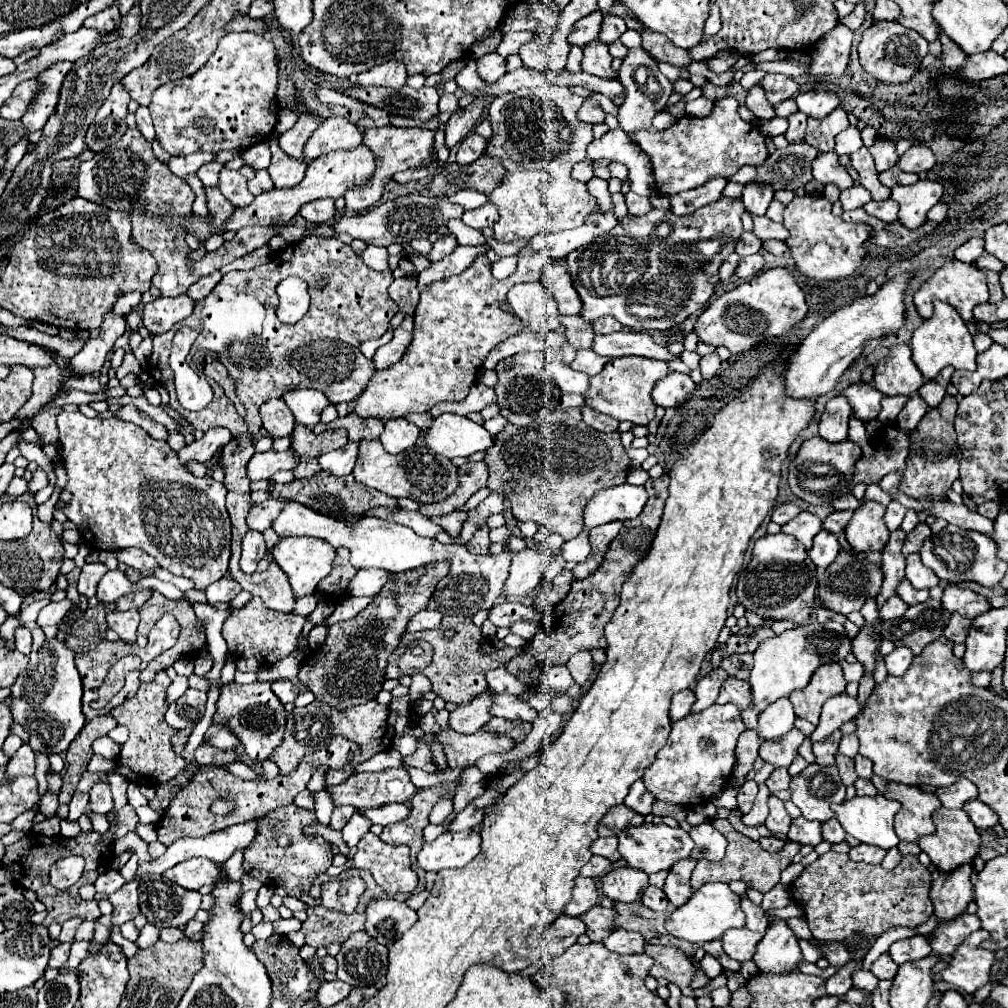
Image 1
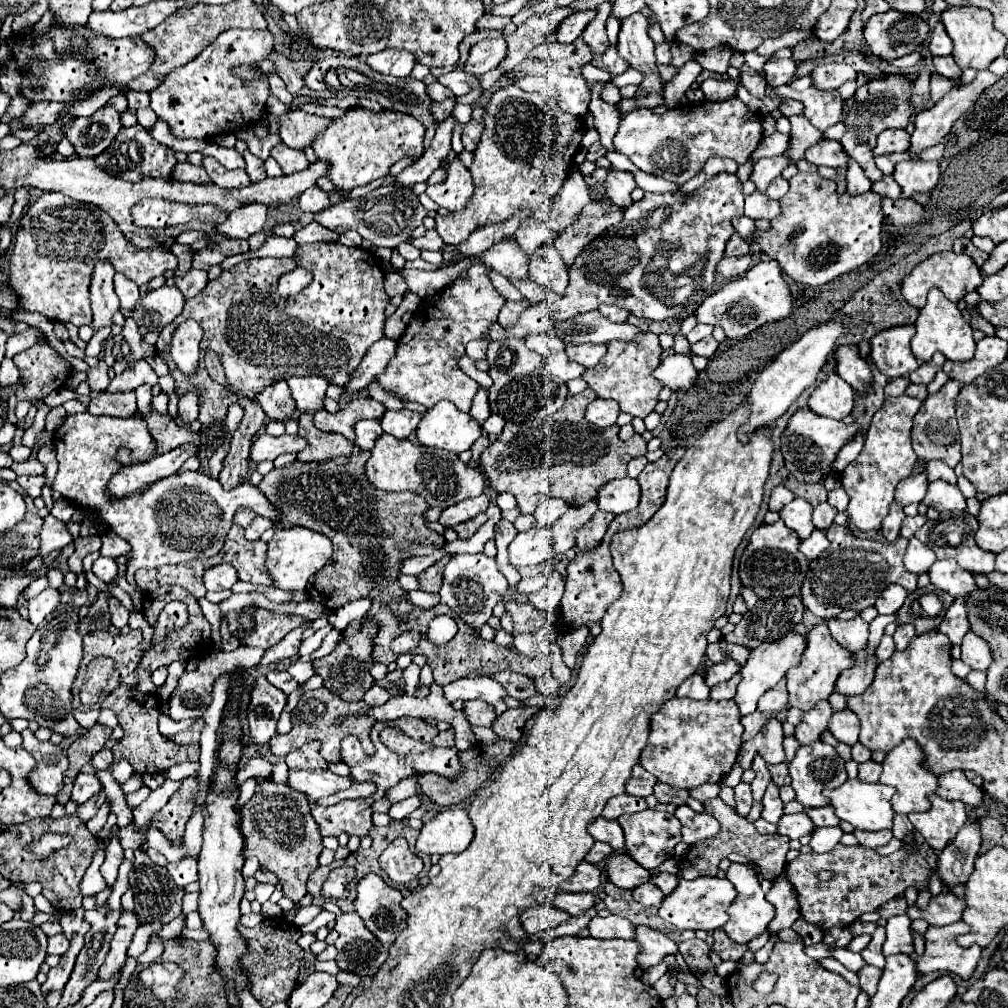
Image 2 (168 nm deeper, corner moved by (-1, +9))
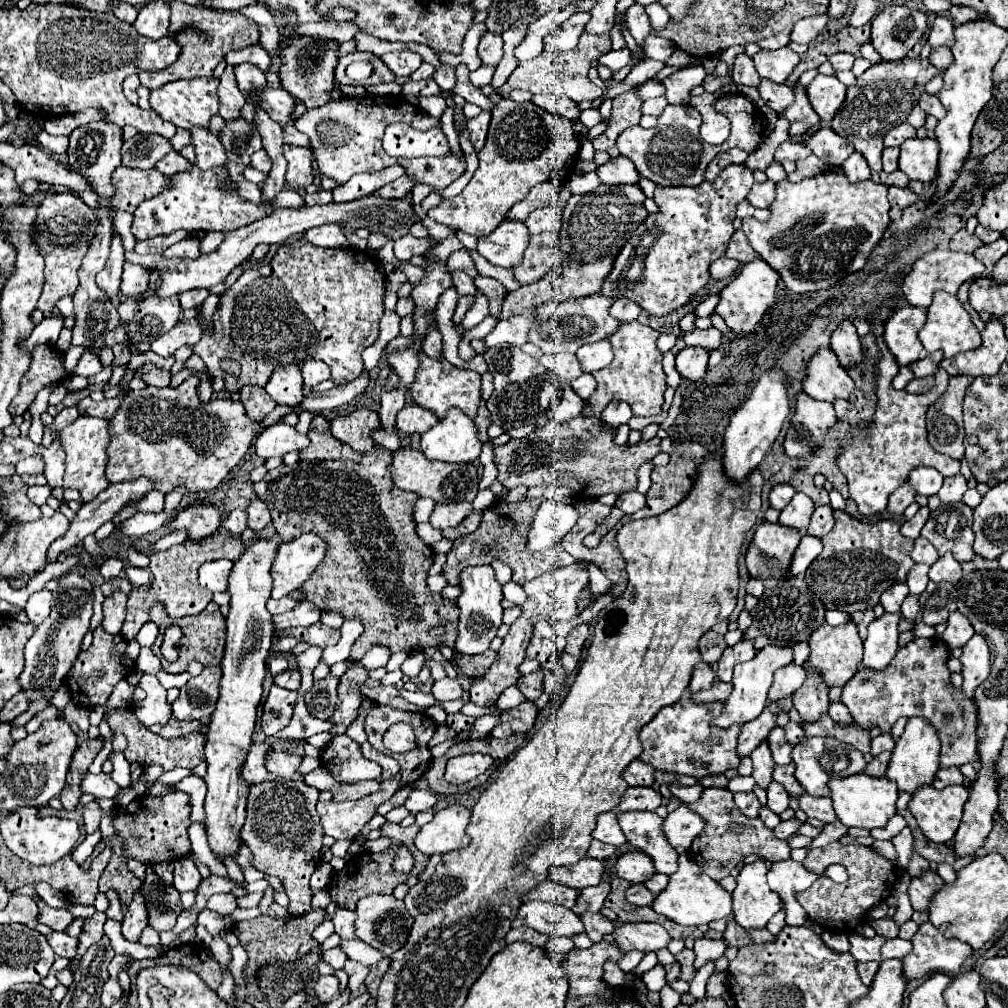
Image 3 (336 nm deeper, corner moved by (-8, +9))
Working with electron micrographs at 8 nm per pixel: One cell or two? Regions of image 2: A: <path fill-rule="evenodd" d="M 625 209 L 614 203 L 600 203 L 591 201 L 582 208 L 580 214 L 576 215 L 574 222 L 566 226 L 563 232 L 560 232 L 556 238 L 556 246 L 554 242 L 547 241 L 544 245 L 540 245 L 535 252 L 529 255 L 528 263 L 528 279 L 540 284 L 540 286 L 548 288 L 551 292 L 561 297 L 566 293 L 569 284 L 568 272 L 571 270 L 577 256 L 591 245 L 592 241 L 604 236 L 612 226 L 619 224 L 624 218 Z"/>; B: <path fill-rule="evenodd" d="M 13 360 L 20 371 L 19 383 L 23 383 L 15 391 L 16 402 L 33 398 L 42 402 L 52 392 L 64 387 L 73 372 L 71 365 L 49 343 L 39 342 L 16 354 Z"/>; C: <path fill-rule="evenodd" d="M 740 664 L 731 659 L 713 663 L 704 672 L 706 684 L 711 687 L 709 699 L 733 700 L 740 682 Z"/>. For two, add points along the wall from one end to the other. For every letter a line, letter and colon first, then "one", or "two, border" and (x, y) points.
A: two, border (556, 246), (561, 259), (568, 271)
B: one
C: two, border (738, 673), (724, 681), (711, 687)

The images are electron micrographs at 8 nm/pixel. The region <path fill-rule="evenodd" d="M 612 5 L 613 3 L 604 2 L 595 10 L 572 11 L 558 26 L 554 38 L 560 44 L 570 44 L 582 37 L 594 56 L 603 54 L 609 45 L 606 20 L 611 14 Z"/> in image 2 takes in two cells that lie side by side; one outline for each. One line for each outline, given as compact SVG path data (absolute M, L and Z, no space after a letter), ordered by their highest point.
M604 2L595 9L595 16L585 26L585 30L581 37L588 44L589 49L592 49L593 55L601 55L608 48L608 35L606 34L607 19L612 10L613 3Z
M584 10L584 11L572 11L567 18L561 22L558 26L558 30L555 31L554 38L560 44L570 44L574 42L576 38L581 37L585 30L585 26L595 16L595 10Z

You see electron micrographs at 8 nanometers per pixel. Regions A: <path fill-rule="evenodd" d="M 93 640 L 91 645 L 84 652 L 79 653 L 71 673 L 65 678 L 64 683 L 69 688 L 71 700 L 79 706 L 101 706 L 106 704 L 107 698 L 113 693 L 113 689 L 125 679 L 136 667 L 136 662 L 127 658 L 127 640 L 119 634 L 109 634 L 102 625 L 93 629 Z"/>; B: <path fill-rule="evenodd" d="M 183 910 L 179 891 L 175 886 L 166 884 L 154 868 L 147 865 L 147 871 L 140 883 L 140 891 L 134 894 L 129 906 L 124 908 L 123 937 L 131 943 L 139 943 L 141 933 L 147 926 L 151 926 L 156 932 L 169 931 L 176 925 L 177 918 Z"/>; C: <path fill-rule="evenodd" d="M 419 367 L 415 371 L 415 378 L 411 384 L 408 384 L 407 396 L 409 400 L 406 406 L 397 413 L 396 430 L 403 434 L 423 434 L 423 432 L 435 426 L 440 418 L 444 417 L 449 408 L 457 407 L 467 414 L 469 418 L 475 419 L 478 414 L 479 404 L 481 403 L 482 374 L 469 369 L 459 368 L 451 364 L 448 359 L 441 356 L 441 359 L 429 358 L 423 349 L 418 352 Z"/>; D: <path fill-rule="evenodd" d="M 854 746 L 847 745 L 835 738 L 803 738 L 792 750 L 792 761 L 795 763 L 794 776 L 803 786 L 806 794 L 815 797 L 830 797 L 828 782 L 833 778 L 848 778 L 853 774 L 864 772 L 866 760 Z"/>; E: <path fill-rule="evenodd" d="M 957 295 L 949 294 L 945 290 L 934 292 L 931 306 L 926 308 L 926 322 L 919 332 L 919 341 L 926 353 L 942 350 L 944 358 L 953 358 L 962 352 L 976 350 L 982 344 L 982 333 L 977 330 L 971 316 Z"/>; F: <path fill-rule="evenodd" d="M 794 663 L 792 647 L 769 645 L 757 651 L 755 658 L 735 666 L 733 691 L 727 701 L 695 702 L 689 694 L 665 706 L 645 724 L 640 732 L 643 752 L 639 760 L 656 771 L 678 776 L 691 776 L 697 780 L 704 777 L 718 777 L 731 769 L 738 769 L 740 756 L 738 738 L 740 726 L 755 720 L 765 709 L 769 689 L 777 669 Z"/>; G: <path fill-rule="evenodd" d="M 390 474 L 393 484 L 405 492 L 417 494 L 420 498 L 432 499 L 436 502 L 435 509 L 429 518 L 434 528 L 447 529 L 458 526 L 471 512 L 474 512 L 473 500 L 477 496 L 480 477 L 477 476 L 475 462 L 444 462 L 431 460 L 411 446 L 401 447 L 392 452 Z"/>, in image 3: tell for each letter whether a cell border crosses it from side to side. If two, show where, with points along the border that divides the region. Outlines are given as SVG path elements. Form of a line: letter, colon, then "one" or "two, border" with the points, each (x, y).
A: one
B: two, border (140, 891), (146, 908), (148, 925)
C: two, border (410, 401), (430, 409), (439, 418)
D: one
E: one
F: two, border (725, 703), (723, 711), (712, 722), (721, 727), (732, 724), (739, 726)
G: two, border (471, 502), (461, 500), (436, 503)

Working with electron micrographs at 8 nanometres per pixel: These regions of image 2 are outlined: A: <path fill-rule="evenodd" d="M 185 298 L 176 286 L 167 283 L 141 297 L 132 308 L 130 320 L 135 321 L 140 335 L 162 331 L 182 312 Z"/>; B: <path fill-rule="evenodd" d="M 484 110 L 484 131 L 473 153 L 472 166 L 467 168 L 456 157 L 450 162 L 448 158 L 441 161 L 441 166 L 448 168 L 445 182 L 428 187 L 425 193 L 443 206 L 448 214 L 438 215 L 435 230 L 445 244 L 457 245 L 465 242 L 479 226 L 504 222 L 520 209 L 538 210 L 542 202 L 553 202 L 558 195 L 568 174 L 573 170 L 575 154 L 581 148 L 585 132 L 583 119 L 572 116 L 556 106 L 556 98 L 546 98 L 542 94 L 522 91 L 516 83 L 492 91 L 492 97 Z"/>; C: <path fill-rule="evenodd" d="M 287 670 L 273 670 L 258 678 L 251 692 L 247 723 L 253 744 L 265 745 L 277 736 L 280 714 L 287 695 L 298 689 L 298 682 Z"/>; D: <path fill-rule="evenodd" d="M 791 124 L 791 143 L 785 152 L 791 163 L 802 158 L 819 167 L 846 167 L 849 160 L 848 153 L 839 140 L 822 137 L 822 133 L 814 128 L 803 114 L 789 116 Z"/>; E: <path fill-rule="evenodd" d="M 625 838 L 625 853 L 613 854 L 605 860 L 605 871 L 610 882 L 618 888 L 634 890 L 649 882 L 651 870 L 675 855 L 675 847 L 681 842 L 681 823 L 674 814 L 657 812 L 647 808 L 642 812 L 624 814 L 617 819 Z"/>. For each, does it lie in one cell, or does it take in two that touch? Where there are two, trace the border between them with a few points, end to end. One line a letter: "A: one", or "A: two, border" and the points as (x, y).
A: one
B: two, border (468, 168), (473, 188), (470, 199), (461, 209), (449, 211)
C: two, border (264, 677), (275, 686), (286, 695)
D: two, border (822, 139), (811, 145), (803, 153), (804, 157)
E: two, border (626, 852), (638, 862), (649, 871)

